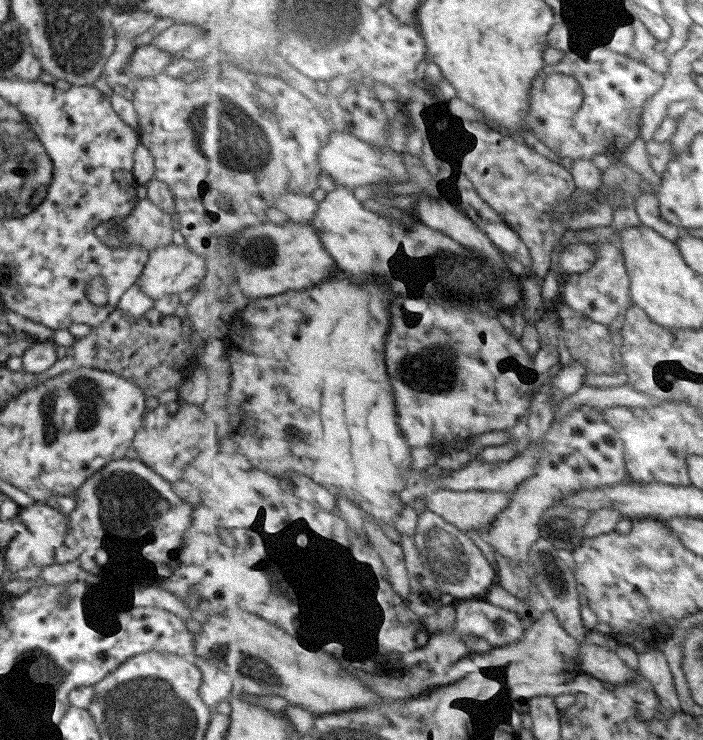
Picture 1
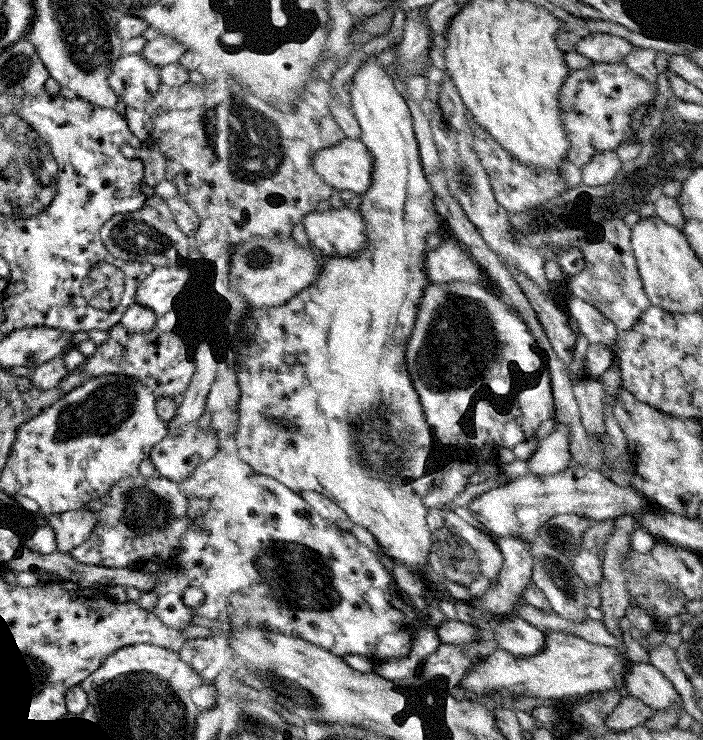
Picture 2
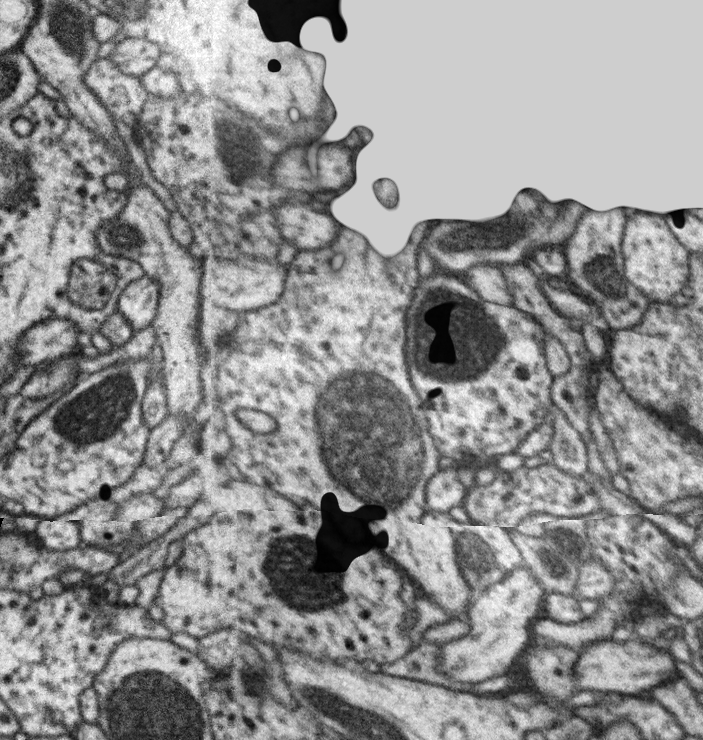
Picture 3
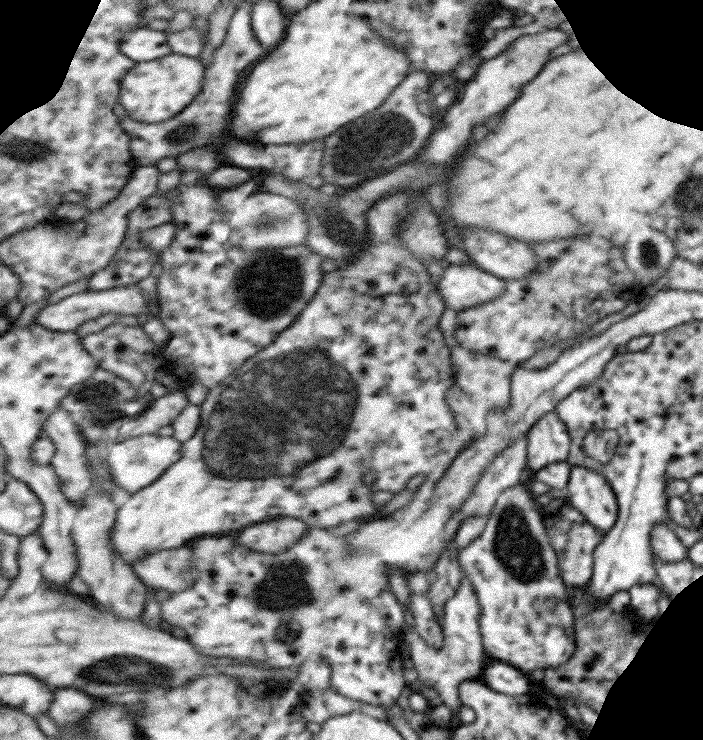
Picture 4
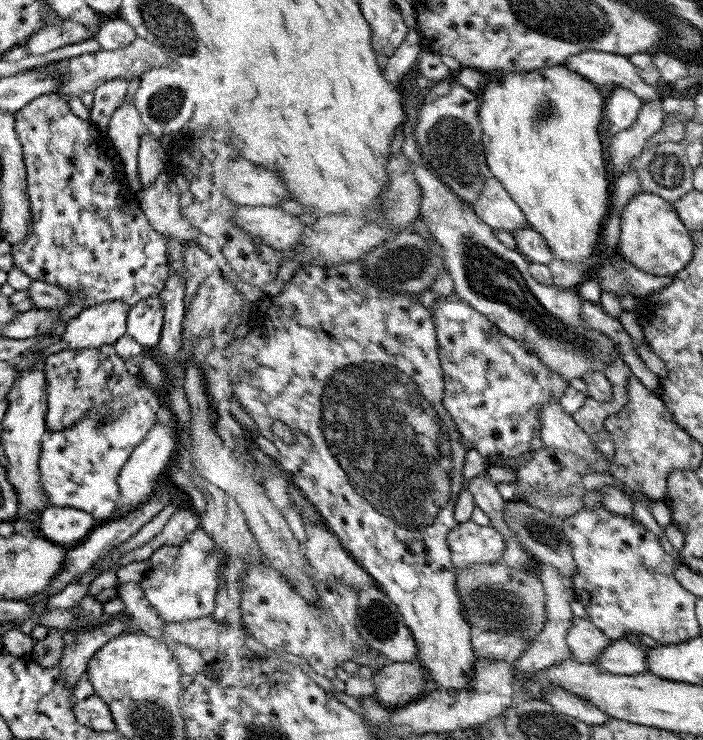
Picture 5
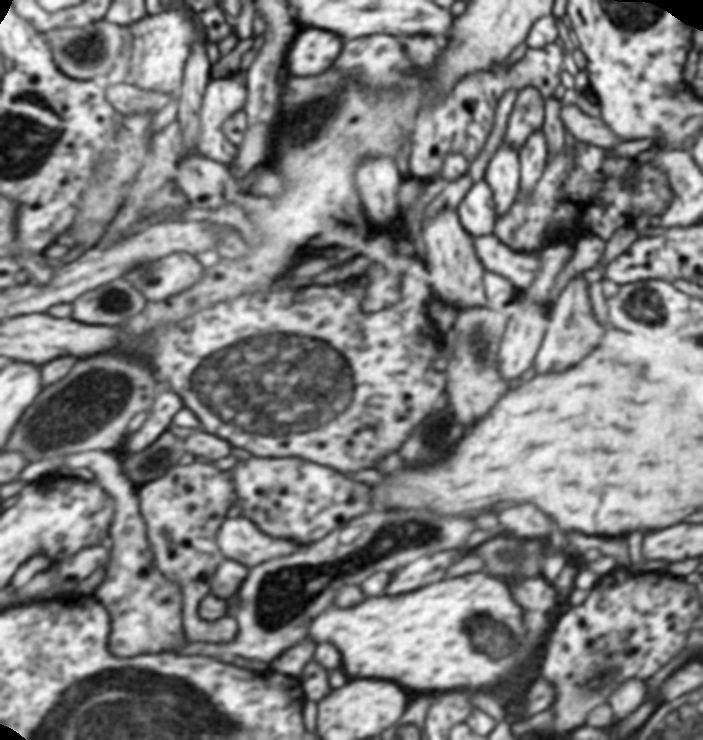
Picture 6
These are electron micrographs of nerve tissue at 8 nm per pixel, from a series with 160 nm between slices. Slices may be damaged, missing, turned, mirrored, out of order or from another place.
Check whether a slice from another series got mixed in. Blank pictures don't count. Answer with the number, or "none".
none

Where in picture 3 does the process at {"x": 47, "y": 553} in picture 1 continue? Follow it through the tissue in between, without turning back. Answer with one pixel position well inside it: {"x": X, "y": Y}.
{"x": 57, "y": 533}

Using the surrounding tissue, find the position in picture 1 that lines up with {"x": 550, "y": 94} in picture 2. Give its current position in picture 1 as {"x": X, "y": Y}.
{"x": 539, "y": 91}

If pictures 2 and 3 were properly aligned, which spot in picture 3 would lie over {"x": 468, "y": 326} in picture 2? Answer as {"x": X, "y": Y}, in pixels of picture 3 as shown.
{"x": 455, "y": 326}

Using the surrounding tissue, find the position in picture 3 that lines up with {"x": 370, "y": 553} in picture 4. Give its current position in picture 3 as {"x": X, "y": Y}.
{"x": 222, "y": 501}

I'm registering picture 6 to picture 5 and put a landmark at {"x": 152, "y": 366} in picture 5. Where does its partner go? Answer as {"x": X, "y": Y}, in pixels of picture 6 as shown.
{"x": 439, "y": 192}

